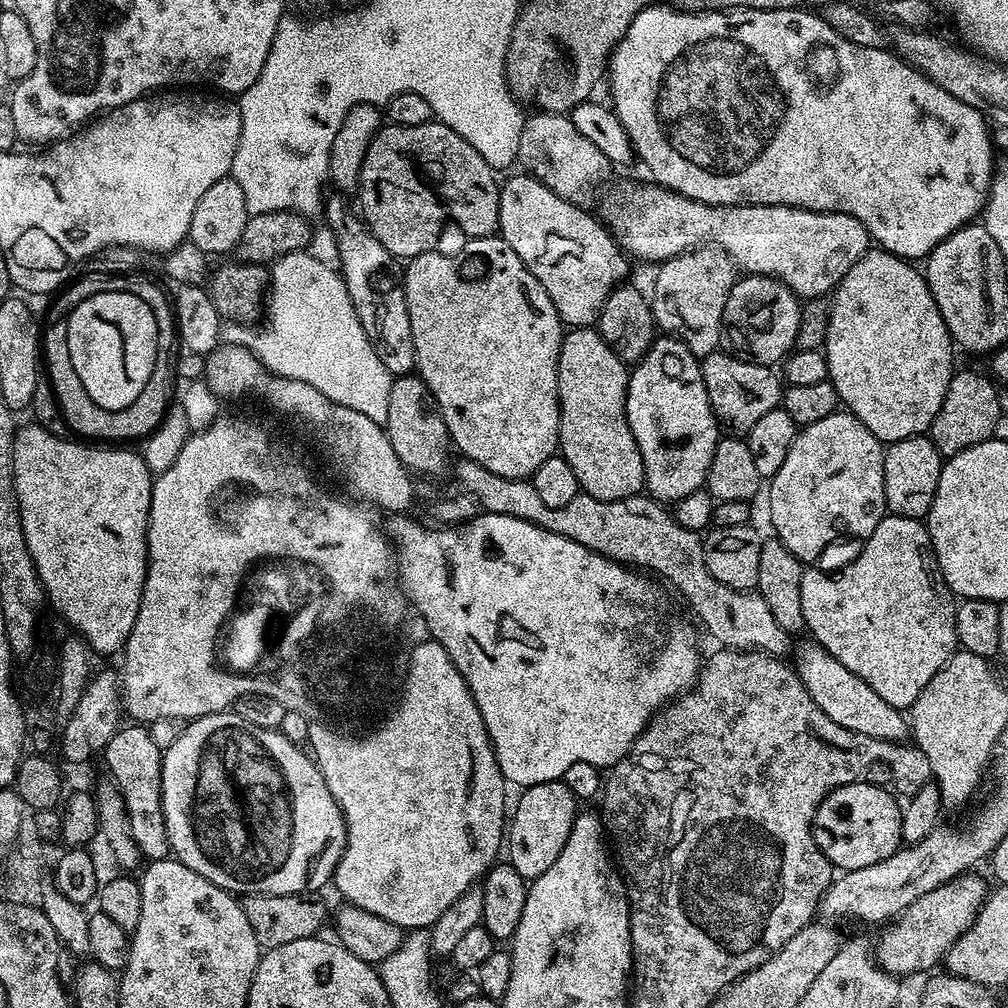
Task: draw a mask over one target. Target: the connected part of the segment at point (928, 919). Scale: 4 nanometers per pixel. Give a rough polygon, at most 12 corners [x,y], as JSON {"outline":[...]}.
{"outline":[[976,874],[922,894],[874,944],[885,972],[903,978],[941,963],[942,932],[989,885]]}

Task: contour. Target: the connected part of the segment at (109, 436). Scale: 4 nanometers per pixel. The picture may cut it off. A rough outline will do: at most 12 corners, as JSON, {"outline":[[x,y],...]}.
{"outline":[[164,356],[138,400],[112,416],[68,392],[63,423],[92,442],[140,442],[163,422],[178,380]]}

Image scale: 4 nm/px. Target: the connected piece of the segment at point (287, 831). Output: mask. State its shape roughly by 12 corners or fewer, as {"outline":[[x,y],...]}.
{"outline":[[235,711],[163,749],[171,855],[315,893],[348,845],[315,760]]}

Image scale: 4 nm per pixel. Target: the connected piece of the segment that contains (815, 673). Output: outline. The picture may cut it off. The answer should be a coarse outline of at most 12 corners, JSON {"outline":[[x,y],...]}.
{"outline":[[811,638],[794,648],[802,686],[826,718],[904,742],[910,720]]}

